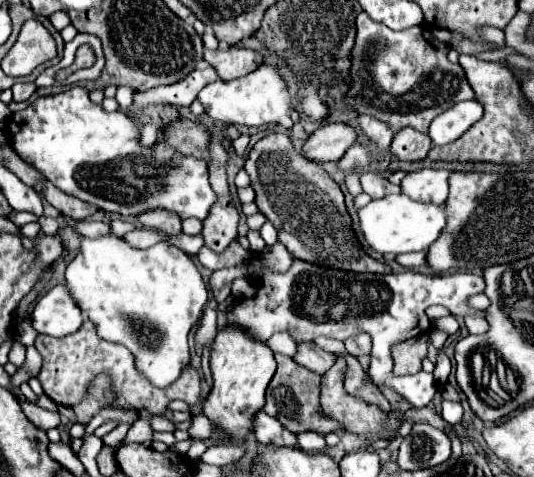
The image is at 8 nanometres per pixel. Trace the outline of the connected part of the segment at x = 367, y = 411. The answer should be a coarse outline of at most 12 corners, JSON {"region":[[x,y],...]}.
{"region":[[337,357],[321,379],[321,409],[349,433],[397,437],[401,417],[395,411],[353,397],[343,387],[345,359]]}

